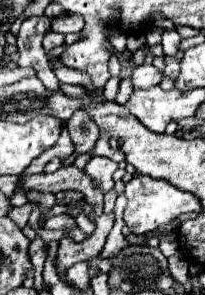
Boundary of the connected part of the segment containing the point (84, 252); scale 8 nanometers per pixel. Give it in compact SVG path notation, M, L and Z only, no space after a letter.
M103 213L99 219L97 219L97 229L95 233L81 241L81 243L75 243L69 235L65 235L61 241L59 241L59 253L57 253L57 269L59 271L67 271L71 265L75 263L81 263L81 261L87 261L89 257L93 255L99 255L103 245L105 245L105 239L113 227L113 213L107 215Z

